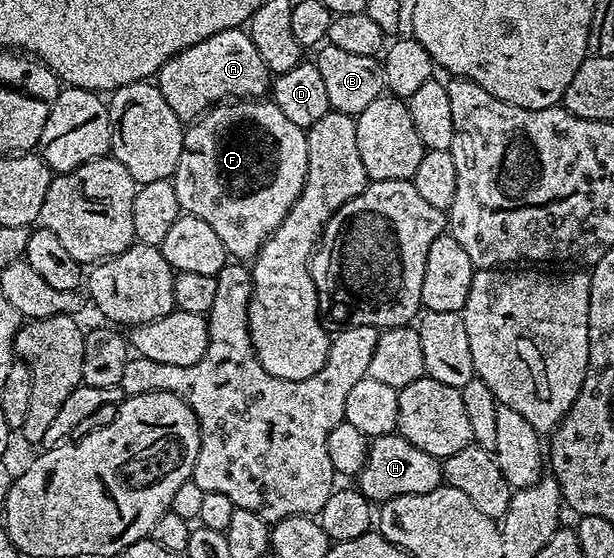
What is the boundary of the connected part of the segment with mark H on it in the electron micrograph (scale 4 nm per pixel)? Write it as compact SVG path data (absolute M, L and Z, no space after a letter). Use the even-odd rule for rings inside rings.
M398 432L376 438L368 445L365 468L357 475L357 489L372 504L382 504L397 496L433 492L441 485L444 485L442 461L429 452L421 452L421 448L409 444Z

